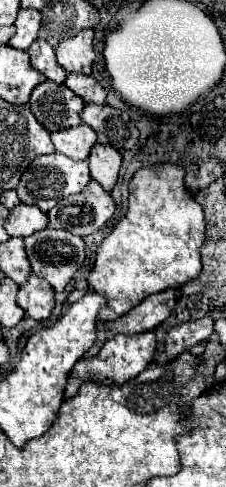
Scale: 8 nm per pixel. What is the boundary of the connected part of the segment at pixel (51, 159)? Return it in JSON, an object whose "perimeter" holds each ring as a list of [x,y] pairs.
{"perimeter":[[[52,152],[46,156],[36,156],[30,162],[30,166],[26,168],[26,172],[22,174],[22,178],[16,186],[16,192],[24,204],[34,204],[42,212],[48,212],[58,200],[62,200],[64,196],[80,192],[88,182],[90,182],[88,162],[76,162],[60,152]]]}

